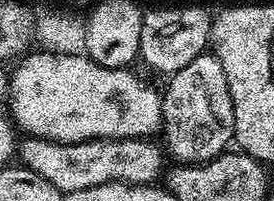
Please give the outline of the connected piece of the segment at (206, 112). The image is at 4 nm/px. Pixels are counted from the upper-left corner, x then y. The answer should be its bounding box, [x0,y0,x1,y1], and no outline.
[161,54,235,162]

